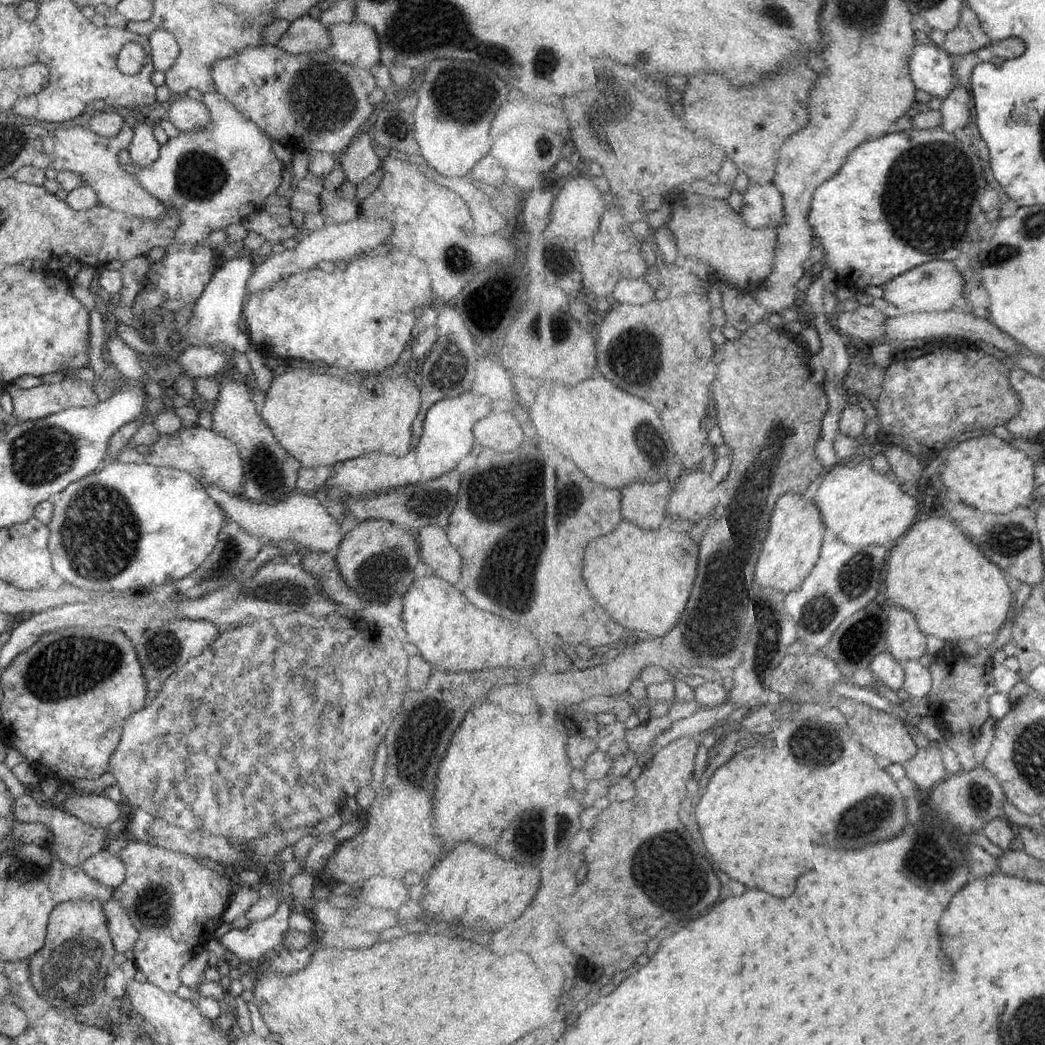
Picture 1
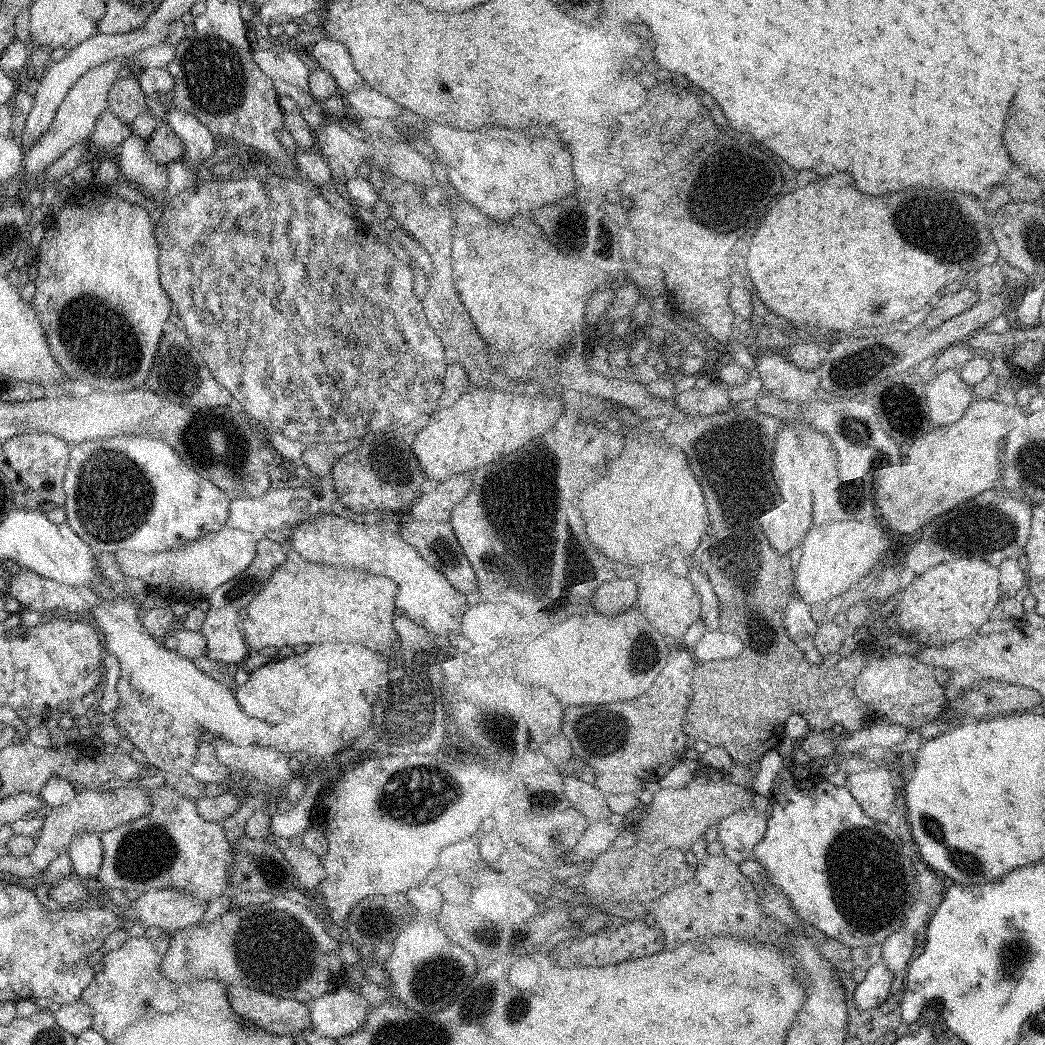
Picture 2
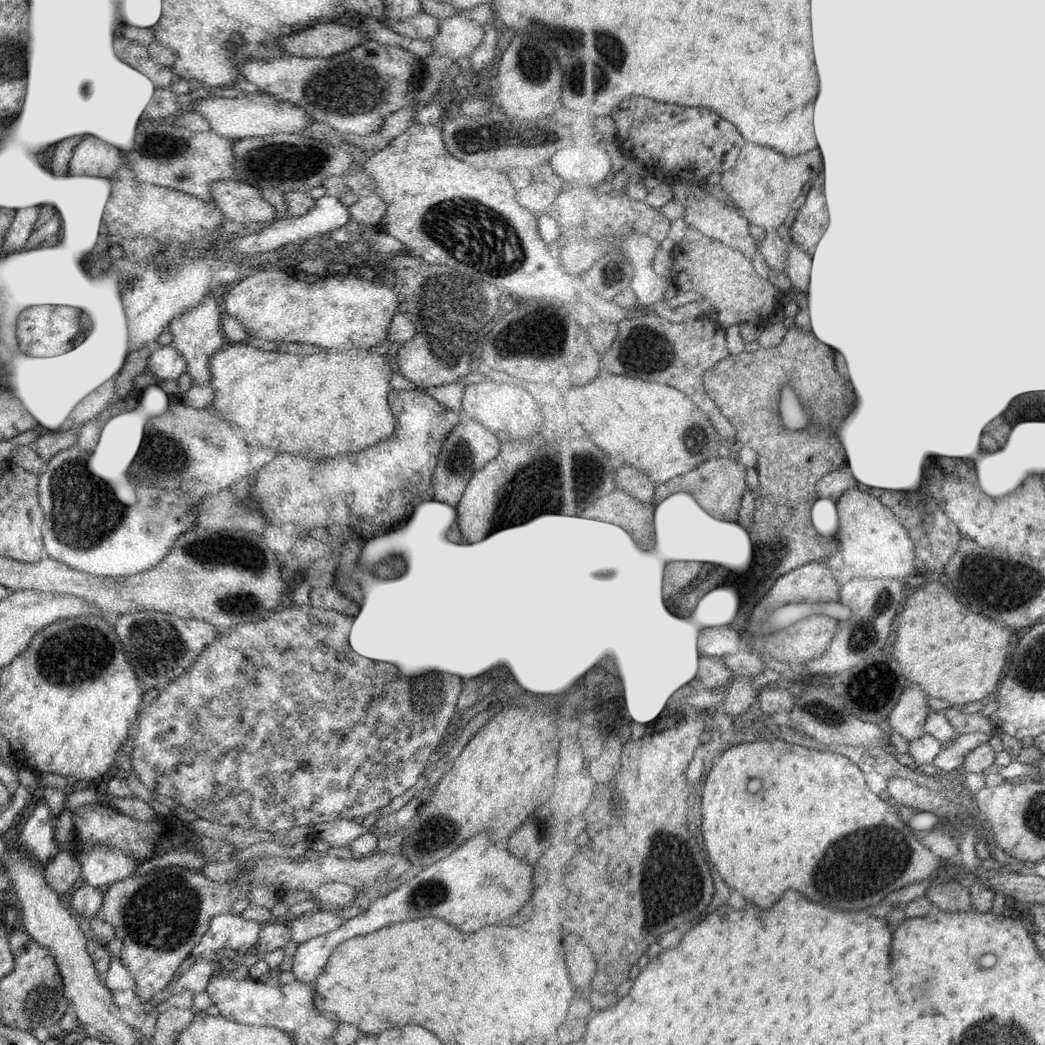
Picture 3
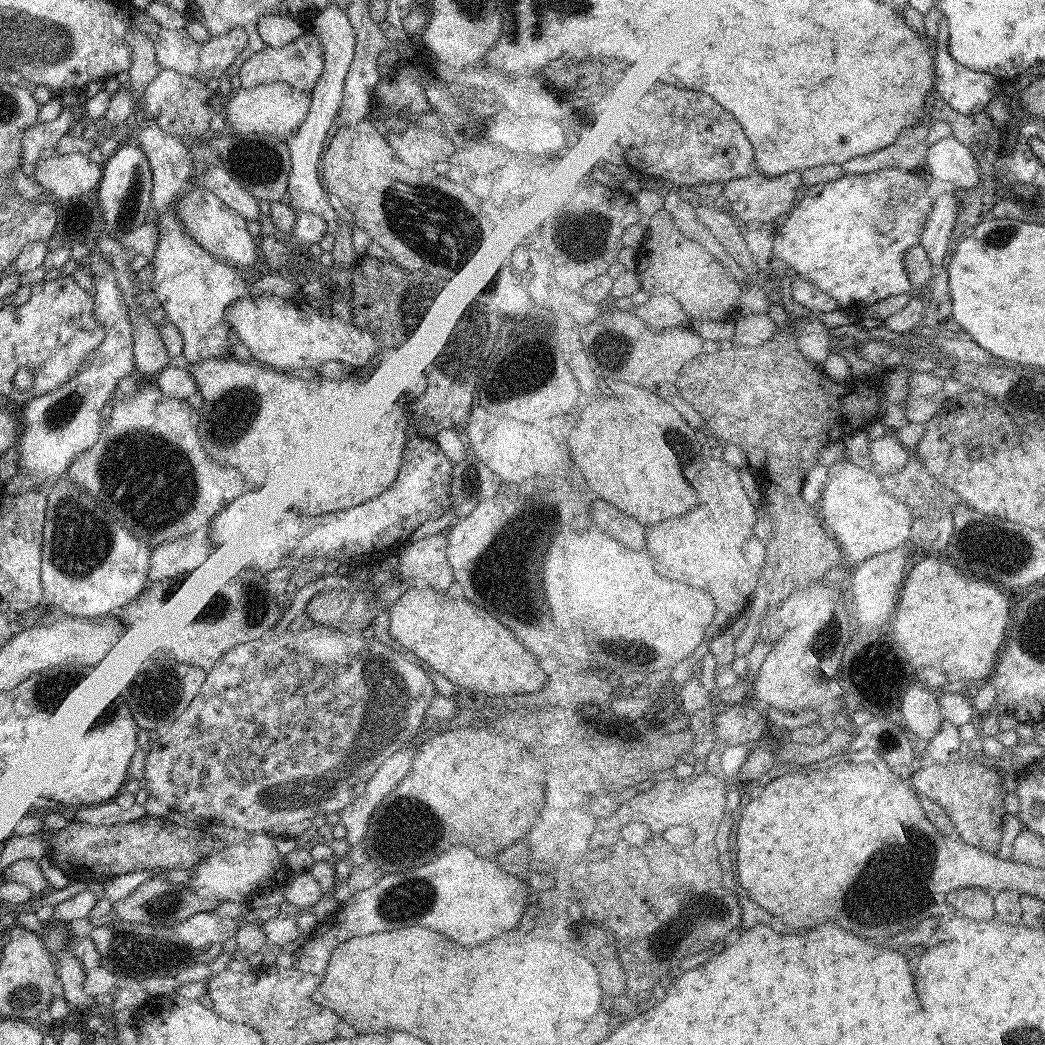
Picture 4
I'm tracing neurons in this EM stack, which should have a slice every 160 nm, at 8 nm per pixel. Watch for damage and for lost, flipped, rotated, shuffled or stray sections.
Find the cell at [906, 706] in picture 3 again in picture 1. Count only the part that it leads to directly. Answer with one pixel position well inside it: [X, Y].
[906, 641]

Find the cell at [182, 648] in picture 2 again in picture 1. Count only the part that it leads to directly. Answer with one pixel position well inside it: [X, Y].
[195, 362]

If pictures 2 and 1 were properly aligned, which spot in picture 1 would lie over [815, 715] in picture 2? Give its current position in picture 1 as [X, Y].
[853, 359]

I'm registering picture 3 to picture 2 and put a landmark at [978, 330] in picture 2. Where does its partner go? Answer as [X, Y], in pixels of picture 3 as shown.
[928, 764]

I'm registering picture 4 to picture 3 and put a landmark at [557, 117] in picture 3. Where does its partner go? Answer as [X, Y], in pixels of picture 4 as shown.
[486, 82]

